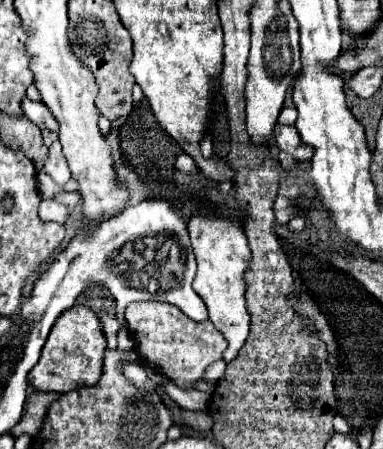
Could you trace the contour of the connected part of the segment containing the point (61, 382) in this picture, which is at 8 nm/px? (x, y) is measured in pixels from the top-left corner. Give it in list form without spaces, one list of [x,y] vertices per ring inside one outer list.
[[[89,306],[69,308],[55,322],[55,328],[51,328],[51,336],[47,336],[47,344],[43,346],[41,358],[27,376],[29,384],[39,392],[59,392],[59,394],[83,386],[93,386],[103,372],[105,348],[107,340],[95,312]]]

